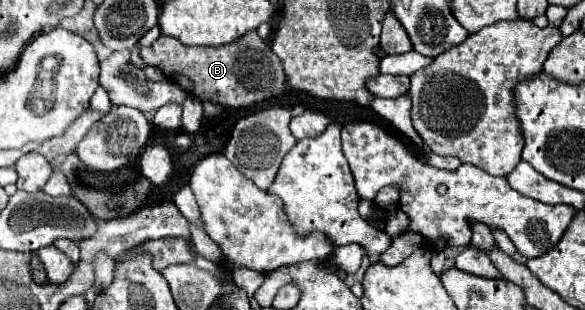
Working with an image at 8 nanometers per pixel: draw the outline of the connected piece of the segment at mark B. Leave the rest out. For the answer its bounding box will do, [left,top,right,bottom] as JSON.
[141,30,285,108]

